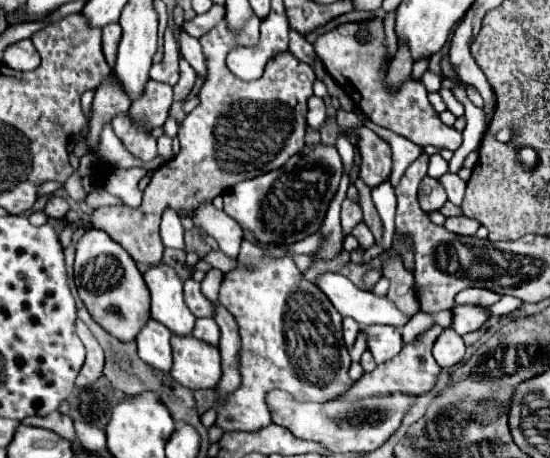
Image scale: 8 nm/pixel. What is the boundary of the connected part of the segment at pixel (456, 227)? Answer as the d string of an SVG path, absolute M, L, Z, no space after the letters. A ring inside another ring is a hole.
M465 215L459 217L447 217L445 219L445 229L457 235L475 235L475 231L479 229L479 221L469 219Z

